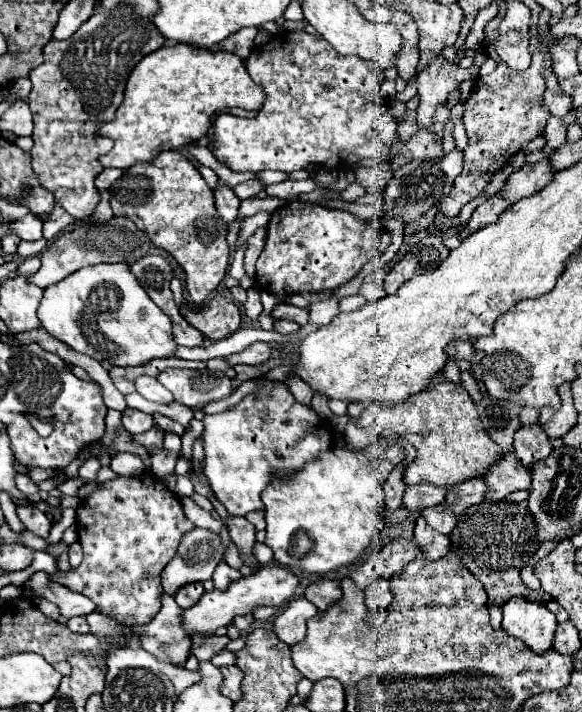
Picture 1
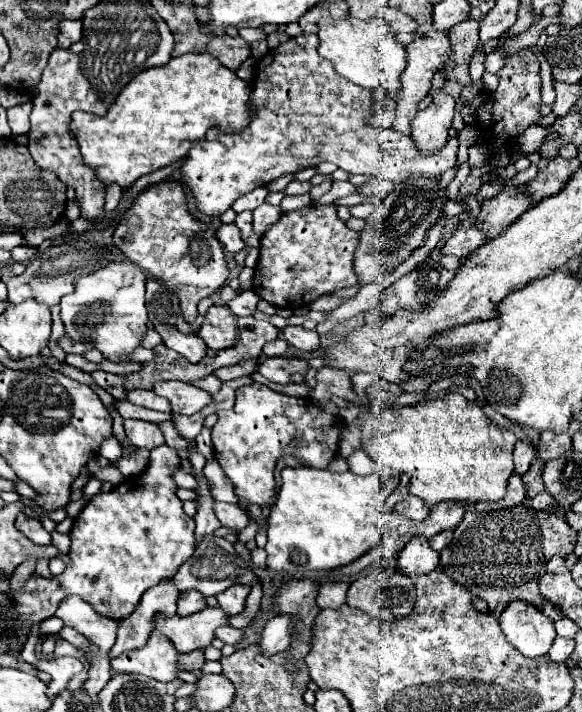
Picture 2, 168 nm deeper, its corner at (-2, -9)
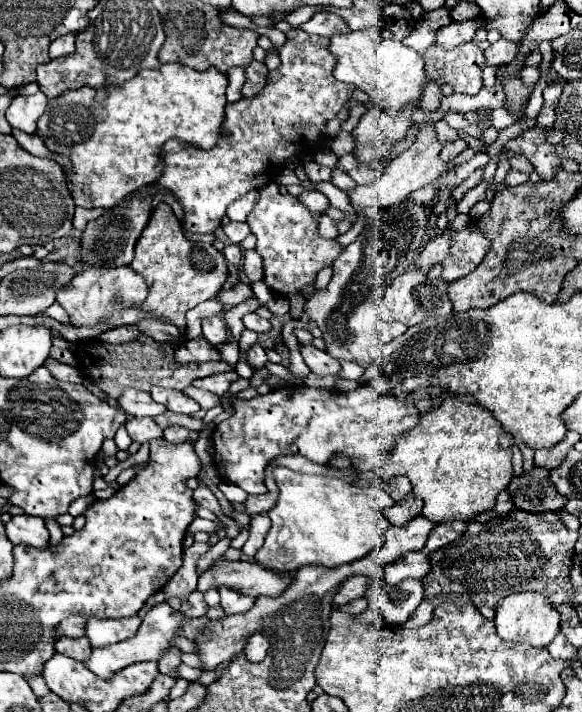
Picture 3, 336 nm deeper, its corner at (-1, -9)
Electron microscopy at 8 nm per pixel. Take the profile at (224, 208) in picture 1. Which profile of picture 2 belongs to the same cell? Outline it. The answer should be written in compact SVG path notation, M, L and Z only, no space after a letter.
M232 223L230 225L222 225L218 229L218 239L224 245L224 249L230 251L230 253L238 253L238 251L242 251L246 247L246 243L240 239L240 231Z

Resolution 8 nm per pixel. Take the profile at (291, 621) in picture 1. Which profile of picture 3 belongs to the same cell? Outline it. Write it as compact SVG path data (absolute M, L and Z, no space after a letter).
M257 633L257 635L251 635L251 637L249 637L249 641L247 641L245 649L243 649L243 655L245 655L249 661L259 663L259 661L265 659L267 649L269 649L269 639L267 639L265 635Z

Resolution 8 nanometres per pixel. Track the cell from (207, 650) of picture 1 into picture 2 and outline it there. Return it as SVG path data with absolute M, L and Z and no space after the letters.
M192 651L180 655L180 671L200 671L204 665L204 651Z

